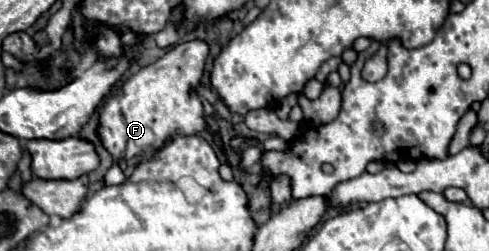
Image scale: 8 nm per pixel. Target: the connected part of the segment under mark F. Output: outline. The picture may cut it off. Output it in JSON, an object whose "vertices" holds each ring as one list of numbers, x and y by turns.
{"vertices":[[194,40,178,44,160,60,130,76,118,92,102,106,98,118,98,136,102,146,118,158,132,158,138,154,154,154,174,136,198,134,206,128,202,104,196,90,192,90,204,72,208,44]]}

